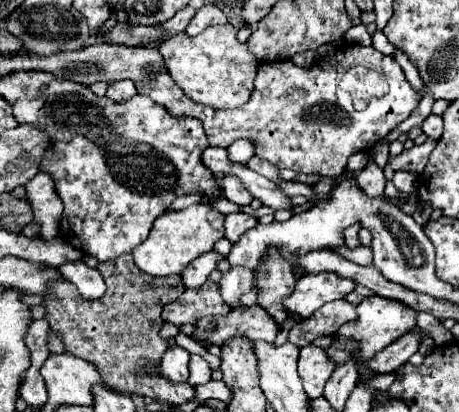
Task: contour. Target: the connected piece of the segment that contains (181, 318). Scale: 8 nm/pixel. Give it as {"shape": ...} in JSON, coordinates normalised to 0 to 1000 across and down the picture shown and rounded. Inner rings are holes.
{"shape":[[[451,682],[447,697],[407,701],[381,735],[359,740],[353,772],[364,784],[392,791],[399,784],[425,784],[434,769],[495,765],[499,750],[503,745],[495,745],[495,735],[486,735],[486,726],[477,716],[477,697],[460,682]]]}

